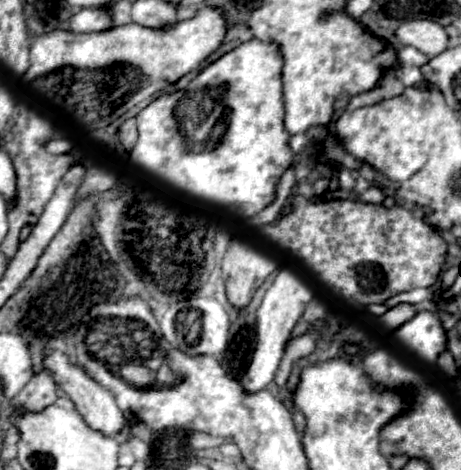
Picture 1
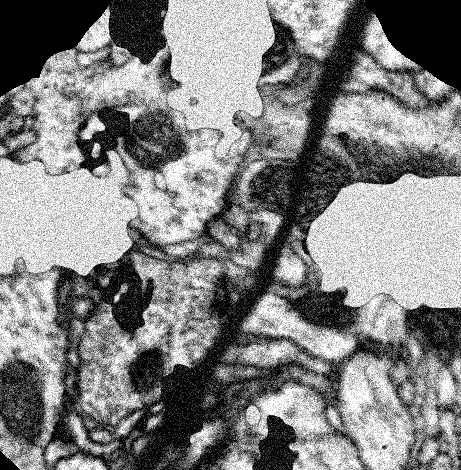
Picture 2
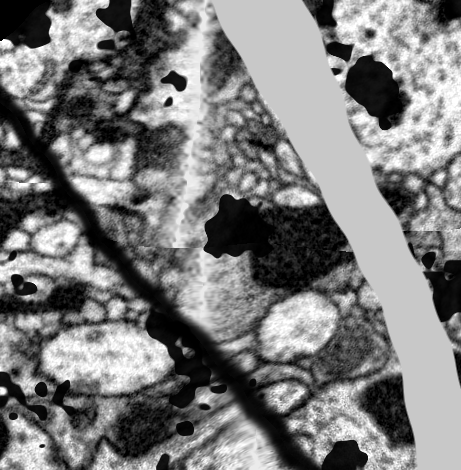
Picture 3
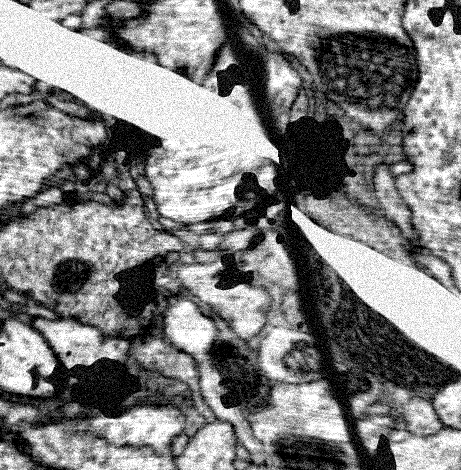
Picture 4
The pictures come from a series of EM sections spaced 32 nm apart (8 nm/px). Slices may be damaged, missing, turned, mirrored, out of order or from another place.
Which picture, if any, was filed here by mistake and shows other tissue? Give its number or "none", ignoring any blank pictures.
3

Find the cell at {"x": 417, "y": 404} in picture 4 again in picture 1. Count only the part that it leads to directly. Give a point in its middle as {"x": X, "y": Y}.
{"x": 42, "y": 391}

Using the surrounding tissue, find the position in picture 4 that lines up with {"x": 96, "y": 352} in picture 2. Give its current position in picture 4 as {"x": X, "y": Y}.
{"x": 47, "y": 223}

